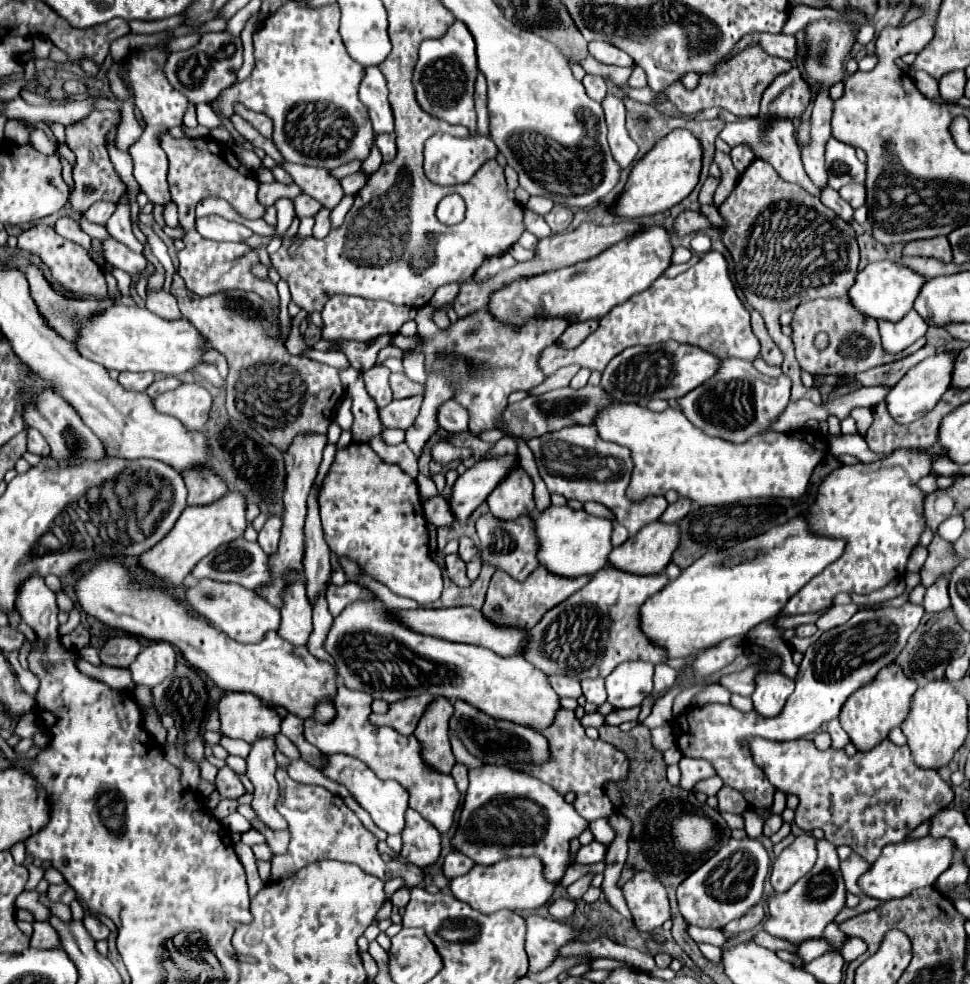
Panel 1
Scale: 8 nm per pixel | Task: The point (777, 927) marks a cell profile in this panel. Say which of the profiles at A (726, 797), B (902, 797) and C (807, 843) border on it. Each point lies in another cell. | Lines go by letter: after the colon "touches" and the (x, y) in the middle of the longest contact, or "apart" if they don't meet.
A: apart
B: touches (830, 842)
C: touches (805, 873)

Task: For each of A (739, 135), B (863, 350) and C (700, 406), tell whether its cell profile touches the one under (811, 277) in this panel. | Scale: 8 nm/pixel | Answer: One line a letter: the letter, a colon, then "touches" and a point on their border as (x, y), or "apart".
A: touches (785, 179)
B: touches (819, 297)
C: touches (787, 376)

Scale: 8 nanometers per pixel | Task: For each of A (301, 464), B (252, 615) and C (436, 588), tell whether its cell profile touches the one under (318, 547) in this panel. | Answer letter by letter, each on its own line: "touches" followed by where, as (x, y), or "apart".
A: touches (303, 528)
B: apart
C: touches (321, 523)

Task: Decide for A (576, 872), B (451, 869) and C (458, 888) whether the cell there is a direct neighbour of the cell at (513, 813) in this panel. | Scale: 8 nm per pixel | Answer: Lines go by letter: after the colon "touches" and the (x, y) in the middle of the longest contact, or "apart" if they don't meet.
A: touches (565, 873)
B: touches (465, 855)
C: touches (522, 856)

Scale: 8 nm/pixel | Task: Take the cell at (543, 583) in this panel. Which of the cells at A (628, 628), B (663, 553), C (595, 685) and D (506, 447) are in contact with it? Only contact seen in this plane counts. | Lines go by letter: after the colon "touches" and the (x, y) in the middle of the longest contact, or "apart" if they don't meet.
A: touches (560, 602)
B: apart
C: apart
D: apart

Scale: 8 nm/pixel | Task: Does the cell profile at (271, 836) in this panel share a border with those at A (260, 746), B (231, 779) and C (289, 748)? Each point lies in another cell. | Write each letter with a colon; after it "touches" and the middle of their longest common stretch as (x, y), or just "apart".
A: touches (271, 827)
B: apart
C: apart

